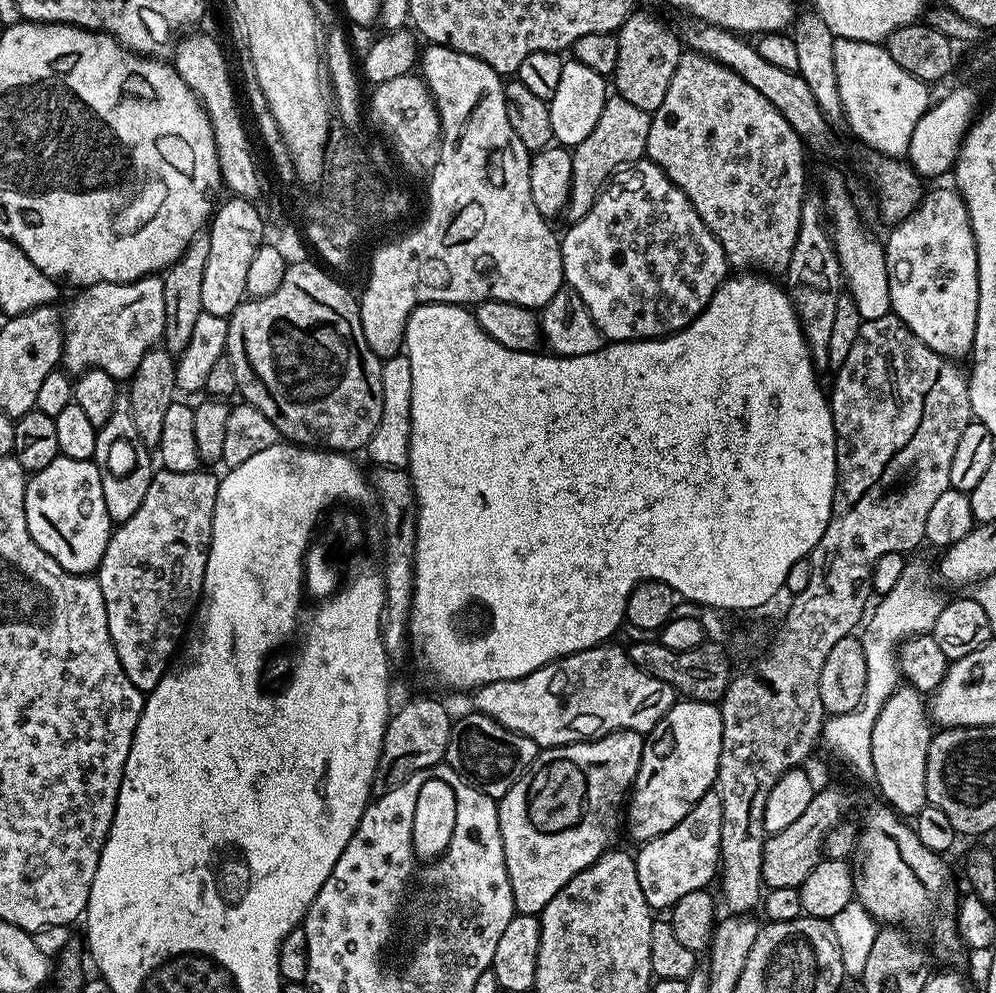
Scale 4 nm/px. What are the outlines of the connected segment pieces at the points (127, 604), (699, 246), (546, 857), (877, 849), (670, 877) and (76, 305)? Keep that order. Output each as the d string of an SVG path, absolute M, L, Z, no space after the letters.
M157 471L150 482L150 490L146 490L146 498L142 498L142 506L138 506L124 524L113 527L106 554L102 554L100 559L98 579L106 602L110 638L116 647L118 662L122 662L122 670L126 670L126 678L130 678L136 689L145 694L152 692L168 671L173 659L172 651L181 647L188 615L195 608L197 611L202 600L206 562L212 549L214 506L221 481L221 477L212 472L215 471Z
M647 158L639 160L637 164L629 164L628 167L620 169L609 180L607 188L600 191L599 198L594 202L594 206L590 206L586 215L567 226L569 227L568 233L560 240L560 253L562 254L562 266L567 287L574 289L578 298L582 298L590 318L598 326L601 337L608 342L658 340L661 336L681 332L694 322L694 318L698 318L698 314L702 314L702 310L710 302L710 298L720 289L720 285L724 283L730 272L728 259L724 257L724 251L718 238L714 238L714 234L710 234L706 222L702 222L702 218L698 218L698 210L694 210L690 198L686 198L686 194L682 194L682 190L678 190L678 186L674 186L674 182L670 182L668 175L654 161Z
M611 732L609 736L597 736L595 740L581 742L578 744L563 744L561 748L546 748L537 755L535 764L525 772L524 777L513 786L504 796L499 797L498 807L500 810L500 829L502 830L502 846L504 847L504 857L506 858L506 870L510 878L510 890L514 898L514 906L521 916L539 916L540 911L582 870L586 870L596 859L604 855L613 847L616 835L622 832L622 817L626 812L626 801L629 799L632 786L636 782L638 766L642 758L645 737L639 732Z
M879 807L865 814L857 838L856 864L854 860L852 868L855 903L863 906L881 925L929 928L940 952L961 951L960 935L956 933L958 900L948 893L952 872L944 861L947 859L939 852L928 850L918 840L911 823L905 822L891 808Z
M713 790L705 794L698 803L692 807L690 814L686 814L686 818L682 818L682 822L678 822L678 826L674 826L674 830L670 830L666 834L658 834L658 838L653 840L643 841L639 845L640 853L637 851L635 853L634 859L636 862L636 869L638 870L638 883L642 886L642 894L646 894L646 902L648 907L653 910L659 910L659 908L664 908L664 910L670 910L678 902L678 898L682 898L685 894L691 894L693 890L702 890L703 888L708 888L711 885L711 880L715 881L718 876L718 869L721 867L720 862L720 839L722 838L722 798L719 792Z
M159 275L143 276L134 282L102 282L81 288L68 304L62 316L64 355L62 364L69 373L79 374L88 368L106 370L117 382L127 381L138 370L138 362L146 358L150 349L163 341L166 326L166 298L162 294L163 279Z

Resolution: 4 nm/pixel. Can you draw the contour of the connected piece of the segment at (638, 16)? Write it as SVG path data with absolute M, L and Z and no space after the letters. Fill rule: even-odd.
M633 11L627 16L624 24L615 33L618 42L618 66L614 73L615 91L633 103L640 110L649 114L656 112L658 106L666 98L670 78L674 78L674 70L682 55L680 40L676 32L664 20L659 20L652 12Z

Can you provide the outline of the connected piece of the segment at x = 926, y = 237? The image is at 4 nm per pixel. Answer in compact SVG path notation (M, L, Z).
M955 187L925 191L918 206L905 220L899 220L883 241L890 282L892 312L923 344L939 356L967 357L972 350L978 322L978 254L964 200Z

